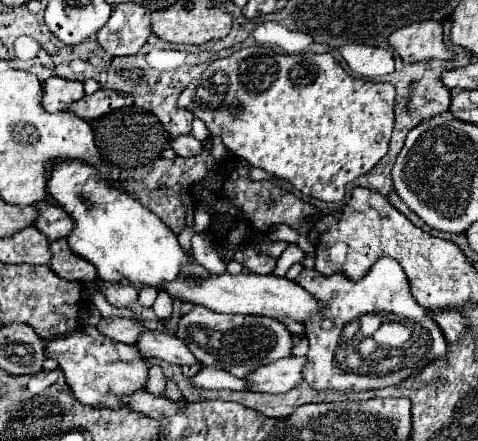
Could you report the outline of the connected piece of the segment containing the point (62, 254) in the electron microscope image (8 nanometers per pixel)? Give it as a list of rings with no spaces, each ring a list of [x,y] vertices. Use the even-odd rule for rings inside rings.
[[[66,239],[54,241],[50,249],[52,249],[50,267],[54,269],[54,273],[58,273],[58,277],[66,281],[92,281],[98,275],[92,263],[88,263],[82,257],[74,257],[74,253],[68,249]]]

